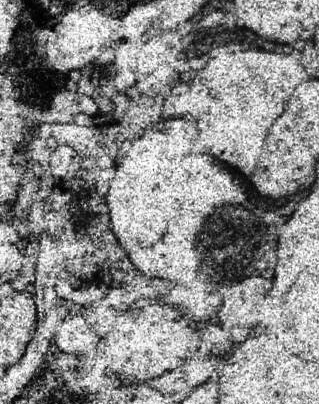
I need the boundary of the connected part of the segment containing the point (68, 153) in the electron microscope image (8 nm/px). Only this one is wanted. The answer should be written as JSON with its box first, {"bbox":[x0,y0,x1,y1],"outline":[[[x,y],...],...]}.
{"bbox":[50,146,82,180],"outline":[[[58,146],[52,154],[50,162],[50,176],[60,180],[70,180],[82,166],[80,156],[70,146]]]}

